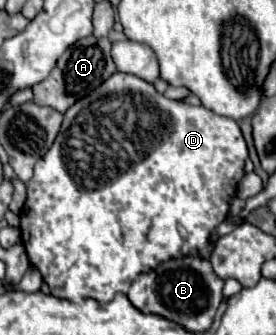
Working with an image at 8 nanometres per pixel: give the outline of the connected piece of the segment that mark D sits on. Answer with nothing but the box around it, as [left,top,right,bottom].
[20,72,248,302]

